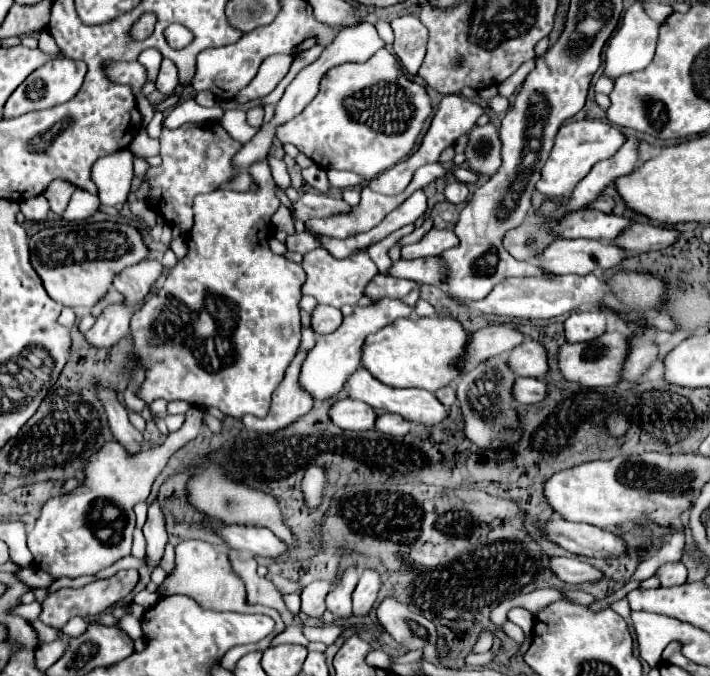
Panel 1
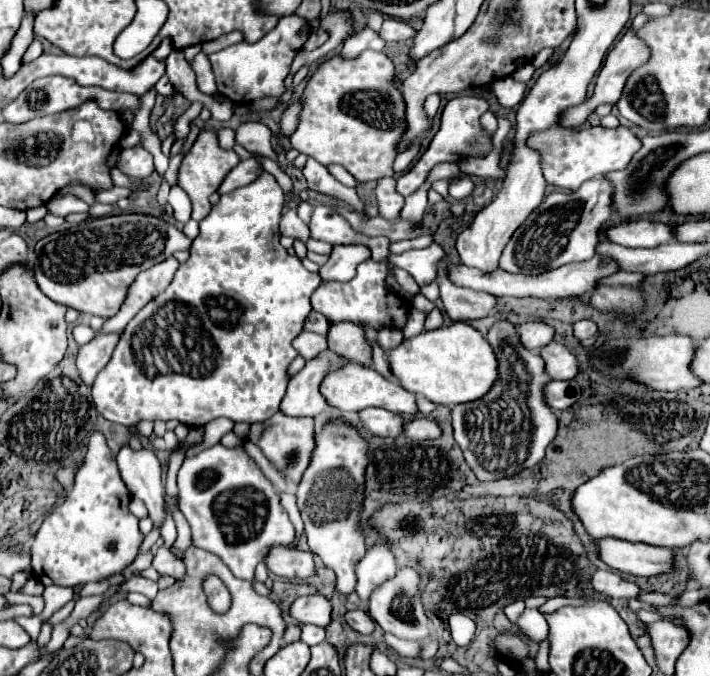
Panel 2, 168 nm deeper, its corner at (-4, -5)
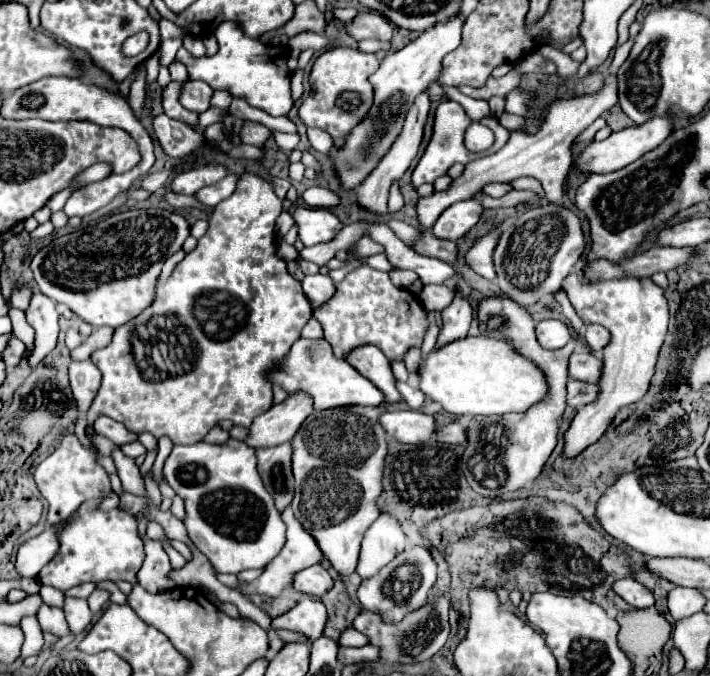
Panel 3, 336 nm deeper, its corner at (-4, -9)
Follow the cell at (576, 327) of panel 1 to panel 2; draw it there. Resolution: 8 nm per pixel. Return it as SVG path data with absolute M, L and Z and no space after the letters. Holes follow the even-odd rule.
M579 320L573 324L573 334L579 342L591 338L595 332L597 332L597 324L593 320Z

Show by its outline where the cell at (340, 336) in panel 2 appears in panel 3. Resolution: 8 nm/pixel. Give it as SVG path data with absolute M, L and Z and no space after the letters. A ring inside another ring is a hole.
M365 346L365 348L355 348L349 356L347 356L349 364L359 370L371 384L375 384L383 396L385 402L393 404L401 400L399 390L395 388L395 376L391 370L391 362L387 360L387 356L373 346Z

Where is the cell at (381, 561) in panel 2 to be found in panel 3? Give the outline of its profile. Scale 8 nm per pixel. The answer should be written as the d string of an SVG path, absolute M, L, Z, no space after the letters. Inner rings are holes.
M383 512L373 522L373 528L365 532L357 574L361 578L373 576L373 572L381 570L389 560L393 560L393 556L397 556L397 552L405 548L405 540L407 536L401 528L401 522L389 512Z

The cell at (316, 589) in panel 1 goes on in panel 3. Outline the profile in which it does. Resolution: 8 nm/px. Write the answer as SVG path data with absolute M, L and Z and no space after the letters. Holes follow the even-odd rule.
M305 598L301 602L297 602L291 610L287 610L285 614L273 618L271 628L273 630L291 630L291 632L299 632L303 636L307 636L309 640L315 640L317 636L323 634L325 628L325 620L327 620L327 610L319 600L313 598Z

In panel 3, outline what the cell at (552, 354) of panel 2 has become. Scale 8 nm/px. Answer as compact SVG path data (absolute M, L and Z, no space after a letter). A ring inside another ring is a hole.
M577 350L569 360L569 376L583 382L599 382L603 374L603 360L595 352Z

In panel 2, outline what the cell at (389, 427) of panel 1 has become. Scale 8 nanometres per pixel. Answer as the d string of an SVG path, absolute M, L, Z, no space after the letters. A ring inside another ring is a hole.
M413 418L403 424L403 436L411 438L411 440L431 440L431 438L441 436L441 428L433 420Z

